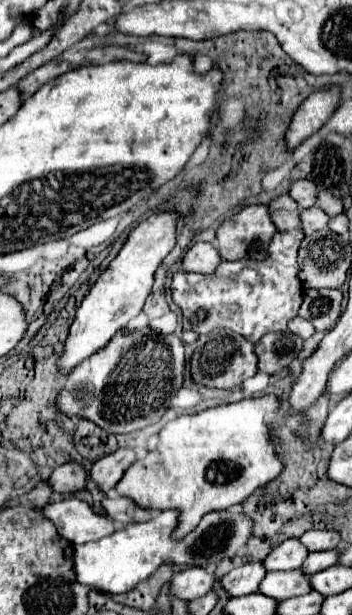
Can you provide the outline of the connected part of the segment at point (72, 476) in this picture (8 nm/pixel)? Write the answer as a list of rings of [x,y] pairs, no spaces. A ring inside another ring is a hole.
[[[78,463],[60,465],[48,479],[48,485],[54,493],[76,493],[86,485],[86,471]]]

